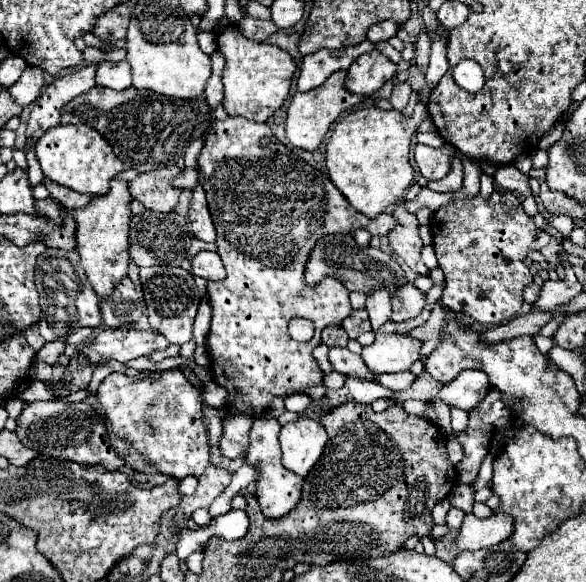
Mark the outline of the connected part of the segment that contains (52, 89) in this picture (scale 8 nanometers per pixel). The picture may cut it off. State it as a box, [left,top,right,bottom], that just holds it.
[26,64,98,138]

